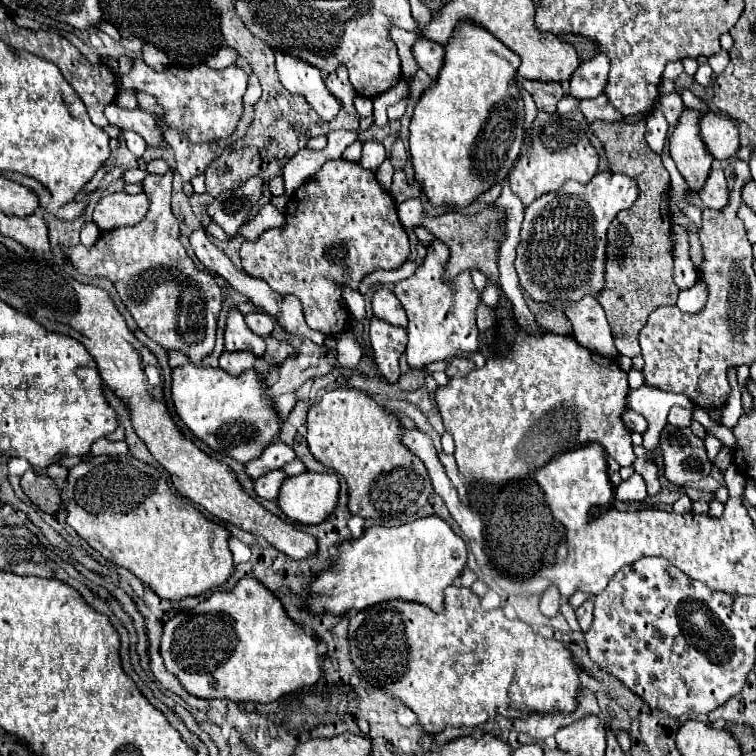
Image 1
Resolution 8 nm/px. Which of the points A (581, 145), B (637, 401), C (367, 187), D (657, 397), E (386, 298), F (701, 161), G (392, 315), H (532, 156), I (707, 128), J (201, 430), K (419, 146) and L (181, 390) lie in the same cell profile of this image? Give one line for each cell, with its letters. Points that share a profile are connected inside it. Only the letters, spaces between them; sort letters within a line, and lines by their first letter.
A H
B D
C
E G
F
I
J L
K

